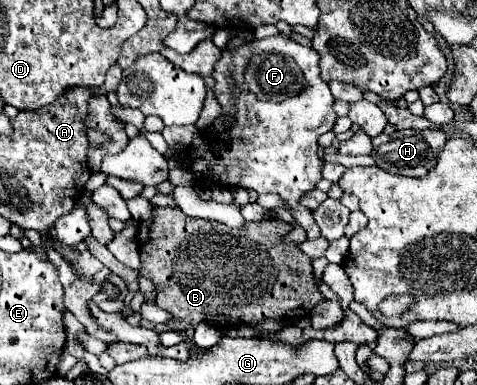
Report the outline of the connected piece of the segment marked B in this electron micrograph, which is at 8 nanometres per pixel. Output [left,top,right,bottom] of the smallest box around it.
[138,207,324,331]

